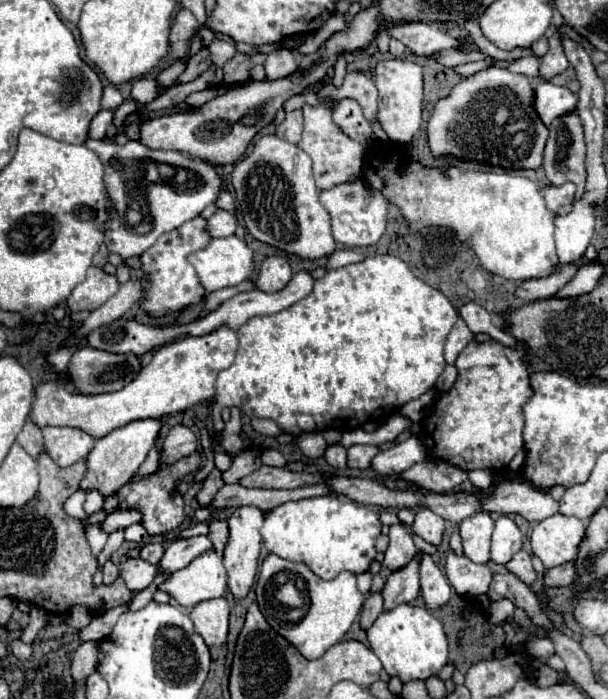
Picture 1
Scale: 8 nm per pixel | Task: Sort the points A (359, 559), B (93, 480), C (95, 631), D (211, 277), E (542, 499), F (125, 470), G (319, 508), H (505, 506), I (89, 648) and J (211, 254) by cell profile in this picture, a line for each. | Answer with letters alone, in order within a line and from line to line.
A G
B F
C
D J
E H
I

